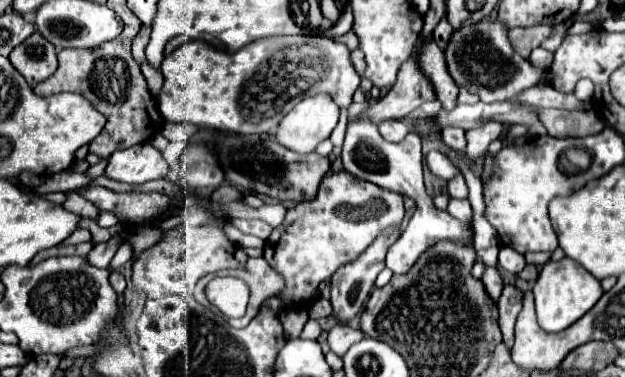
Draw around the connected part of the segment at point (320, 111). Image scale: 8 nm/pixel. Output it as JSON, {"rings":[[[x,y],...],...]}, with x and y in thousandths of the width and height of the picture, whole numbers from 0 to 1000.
{"rings":[[[504,249],[504,255],[491,260],[491,265],[482,265],[482,271],[450,318],[450,329],[446,329],[446,340],[443,340],[440,371],[443,371],[450,387],[456,387],[456,393],[462,393],[462,398],[469,398],[469,403],[494,408],[494,403],[501,403],[501,398],[507,393],[510,377],[517,377],[517,371],[523,371],[523,366],[530,361],[530,350],[533,350],[533,340],[539,334],[539,324],[542,324],[542,286],[536,281],[536,271],[530,271],[530,260],[526,260],[523,249]]]}

